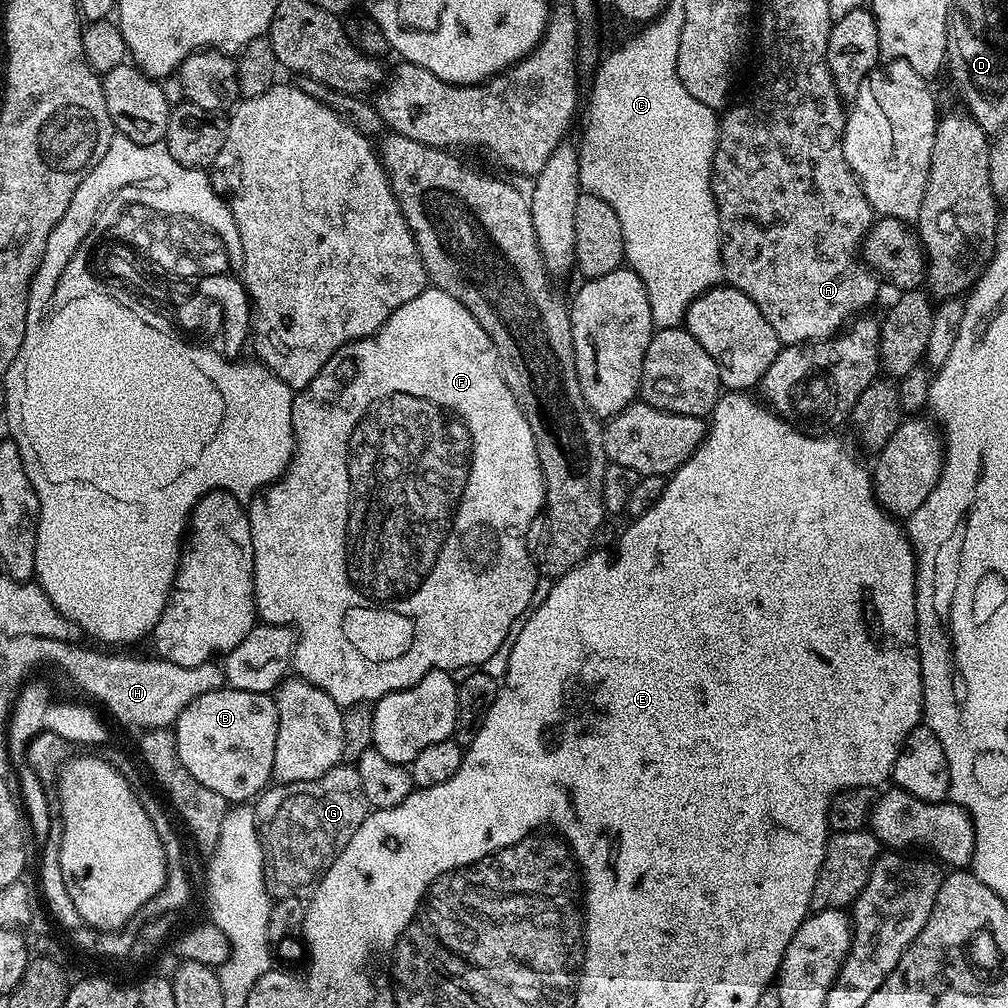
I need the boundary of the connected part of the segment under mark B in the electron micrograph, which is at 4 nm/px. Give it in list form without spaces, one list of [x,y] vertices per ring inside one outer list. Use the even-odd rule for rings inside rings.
[[[230,687],[219,688],[216,692],[202,694],[176,720],[174,725],[178,758],[182,766],[202,786],[214,790],[229,802],[248,802],[248,799],[259,797],[269,787],[273,779],[274,746],[278,742],[278,710],[275,699],[262,692],[243,692]]]

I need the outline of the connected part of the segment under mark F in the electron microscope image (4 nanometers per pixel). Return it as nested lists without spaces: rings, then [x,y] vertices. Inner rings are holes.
[[[429,286],[425,288],[418,298],[410,298],[372,336],[363,336],[361,340],[353,340],[350,344],[343,344],[330,359],[324,363],[320,373],[315,376],[306,387],[295,393],[292,402],[293,434],[295,437],[295,451],[292,461],[288,464],[288,470],[263,493],[264,504],[256,504],[247,509],[250,522],[250,534],[254,546],[254,594],[256,595],[256,614],[263,623],[282,624],[291,626],[296,633],[296,649],[292,651],[291,667],[295,675],[301,680],[310,682],[316,688],[321,688],[334,703],[341,706],[349,704],[366,704],[380,700],[383,696],[389,696],[392,692],[401,692],[414,687],[427,672],[439,670],[449,674],[455,673],[455,668],[472,670],[477,666],[483,666],[486,658],[502,646],[508,632],[517,627],[518,621],[533,607],[536,596],[536,576],[538,577],[538,564],[528,553],[528,527],[536,515],[541,515],[544,508],[544,475],[540,469],[540,455],[536,449],[534,430],[530,430],[530,422],[526,422],[524,412],[516,401],[516,395],[506,386],[504,372],[500,369],[500,356],[496,353],[496,347],[491,338],[482,330],[482,326],[458,302],[458,298],[452,298],[440,288]]]

